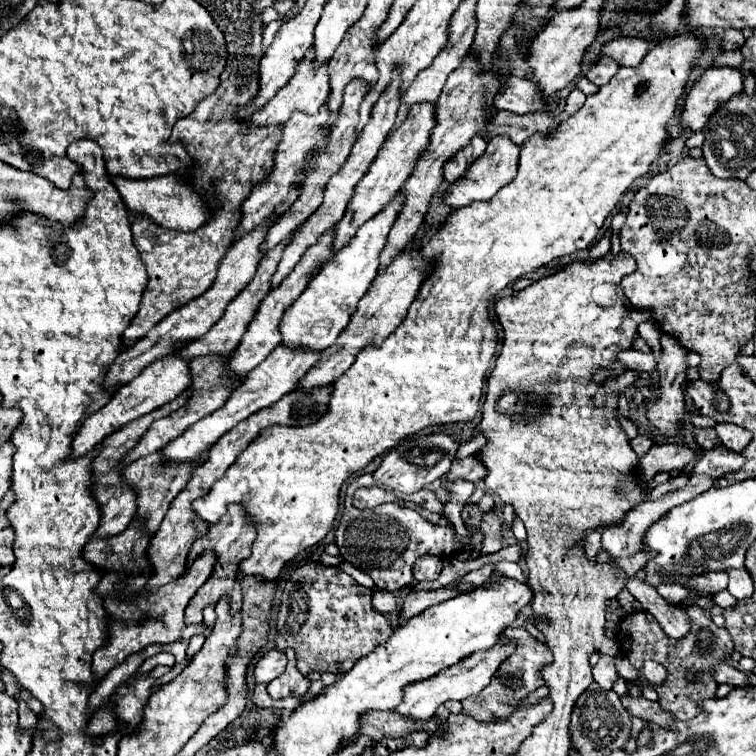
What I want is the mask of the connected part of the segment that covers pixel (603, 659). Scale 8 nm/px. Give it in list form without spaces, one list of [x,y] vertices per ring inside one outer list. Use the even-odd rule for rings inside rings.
[[[601,655],[599,657],[597,665],[593,667],[593,677],[603,689],[611,689],[613,687],[615,679],[617,679],[617,669],[615,669],[615,663],[613,663],[611,655]]]

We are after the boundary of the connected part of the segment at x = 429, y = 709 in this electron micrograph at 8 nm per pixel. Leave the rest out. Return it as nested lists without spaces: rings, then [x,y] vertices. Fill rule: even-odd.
[[[497,643],[493,645],[493,649],[489,651],[483,651],[483,653],[473,653],[471,657],[463,659],[461,663],[453,665],[453,667],[447,667],[443,669],[441,673],[425,679],[425,681],[415,681],[415,683],[409,683],[403,687],[403,701],[393,709],[397,713],[401,713],[403,717],[407,719],[413,719],[413,721],[429,721],[433,715],[435,715],[435,709],[439,705],[443,705],[445,701],[449,699],[467,699],[471,695],[477,695],[485,685],[489,685],[493,673],[497,671],[497,667],[513,653],[513,643]]]

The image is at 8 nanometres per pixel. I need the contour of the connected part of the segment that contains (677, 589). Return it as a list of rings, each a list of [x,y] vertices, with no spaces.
[[[662,583],[656,588],[657,592],[670,604],[679,604],[688,596],[694,594],[690,588],[678,584]]]

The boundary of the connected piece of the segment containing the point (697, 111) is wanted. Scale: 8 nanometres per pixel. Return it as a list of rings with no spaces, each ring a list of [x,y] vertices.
[[[743,61],[741,67],[709,67],[685,97],[683,127],[701,131],[725,101],[743,91],[743,81],[753,73],[753,65],[753,61]]]

